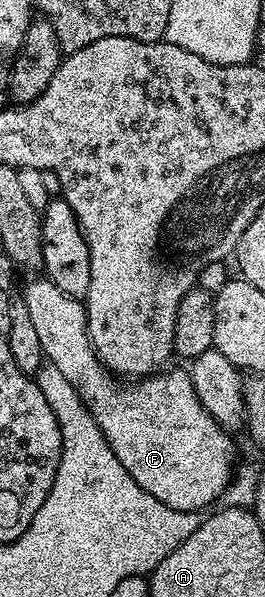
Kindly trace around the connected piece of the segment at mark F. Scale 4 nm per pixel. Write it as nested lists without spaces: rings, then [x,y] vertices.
[[[47,279],[26,281],[29,282],[25,285],[23,300],[27,303],[27,312],[39,334],[42,354],[48,364],[59,367],[59,371],[67,375],[67,383],[79,391],[83,403],[91,411],[95,423],[99,423],[119,463],[127,467],[131,479],[135,479],[139,487],[175,511],[201,513],[210,508],[208,505],[212,501],[220,502],[229,482],[233,480],[235,462],[238,460],[237,449],[229,438],[232,437],[230,430],[220,425],[200,402],[199,395],[193,389],[190,370],[169,367],[148,377],[122,379],[97,358],[97,351],[89,338],[89,317],[84,304],[78,298],[59,291],[59,287]]]

